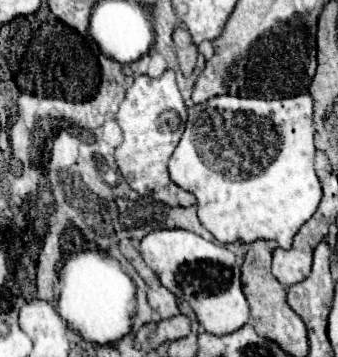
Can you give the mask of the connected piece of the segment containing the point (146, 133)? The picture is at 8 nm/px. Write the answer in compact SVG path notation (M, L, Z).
M166 70L160 78L134 76L134 82L126 88L122 104L116 114L116 124L123 136L122 144L116 148L114 158L126 182L142 196L152 196L168 206L192 206L196 204L194 194L178 188L168 176L168 160L180 142L186 124L186 106L176 86L172 70Z

